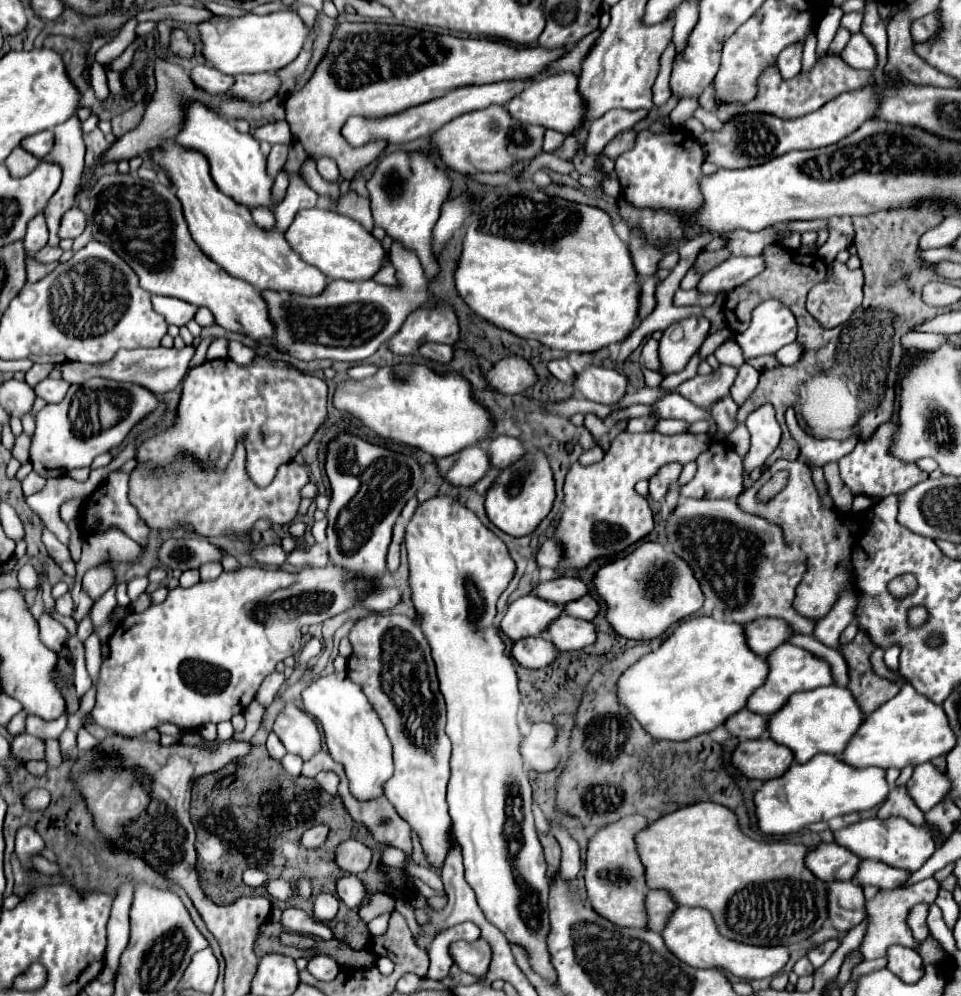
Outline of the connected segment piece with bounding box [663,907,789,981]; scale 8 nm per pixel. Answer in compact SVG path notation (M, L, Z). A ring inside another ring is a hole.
M677 907L671 915L671 921L667 923L663 931L665 945L675 957L679 957L683 963L691 967L703 967L703 969L725 969L733 973L739 979L765 979L771 975L777 975L785 963L789 961L789 949L783 945L774 946L754 946L743 945L739 941L731 941L723 937L715 929L715 921L707 909L699 907Z

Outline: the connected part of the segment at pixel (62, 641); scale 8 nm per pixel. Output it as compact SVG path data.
M43 613L39 618L38 625L41 641L58 653L68 641L69 633L67 629L46 613Z

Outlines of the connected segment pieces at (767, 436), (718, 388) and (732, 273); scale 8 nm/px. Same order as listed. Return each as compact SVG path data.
M763 405L757 411L753 411L745 421L749 433L751 433L751 449L743 461L743 467L747 473L751 473L755 467L763 465L763 461L775 451L781 439L781 427L775 419L775 409L771 405Z
M719 365L717 371L713 371L711 375L695 375L693 379L687 379L685 383L681 383L679 387L671 389L679 395L683 395L685 399L693 401L695 405L703 407L703 409L711 409L711 405L729 395L729 389L737 377L739 369L731 367L731 365Z
M763 255L757 257L729 257L719 263L715 269L707 271L699 281L701 291L725 291L735 289L735 285L743 285L751 277L759 275L765 269Z

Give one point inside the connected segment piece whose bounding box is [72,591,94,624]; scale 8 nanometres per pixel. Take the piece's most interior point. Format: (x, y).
(85, 603)

